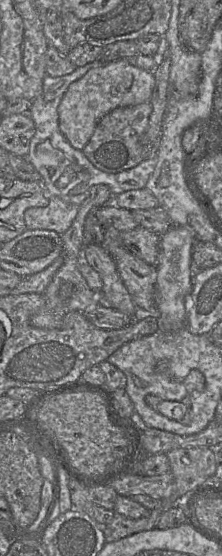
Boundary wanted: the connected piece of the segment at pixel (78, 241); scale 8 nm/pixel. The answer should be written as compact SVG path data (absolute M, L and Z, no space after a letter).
M99 184L90 189L90 196L79 207L78 214L71 227L61 235L63 241L63 264L56 272L52 281L49 283L43 297L45 305L31 317L30 323L33 327L53 329L59 327L63 318L71 311L84 312L87 308L92 307L99 300L98 293L91 290L79 271L83 251L83 234L84 225L87 216L95 213L99 208L107 205L115 198L107 185Z

